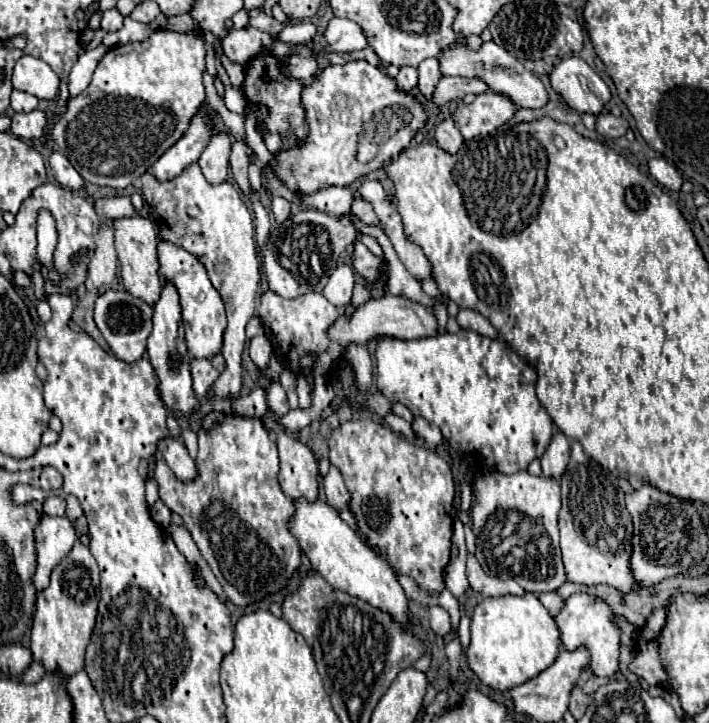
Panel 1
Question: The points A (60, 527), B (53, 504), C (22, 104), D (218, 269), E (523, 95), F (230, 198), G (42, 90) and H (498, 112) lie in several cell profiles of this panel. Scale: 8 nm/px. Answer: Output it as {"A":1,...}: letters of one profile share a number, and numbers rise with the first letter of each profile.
{"A":1,"B":2,"C":3,"D":4,"E":5,"F":4,"G":6,"H":7}

